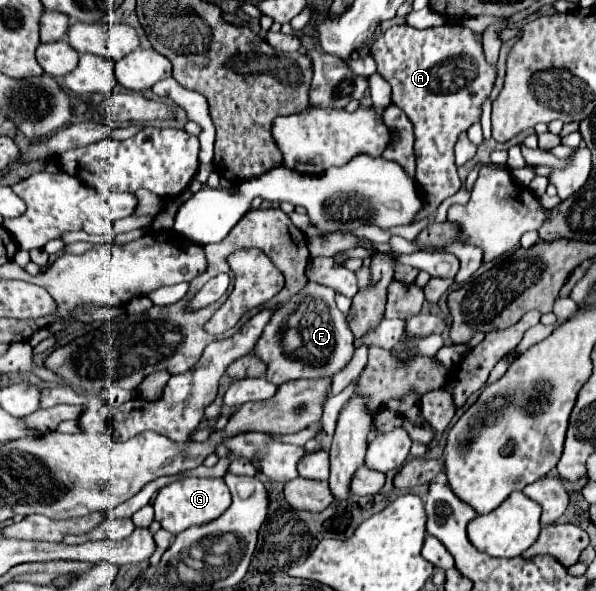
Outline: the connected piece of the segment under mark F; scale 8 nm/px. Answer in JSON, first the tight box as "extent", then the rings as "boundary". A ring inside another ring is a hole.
{"extent":[250,281,354,385],"boundary":[[[308,281],[300,293],[284,301],[262,331],[262,337],[250,351],[266,365],[266,381],[280,385],[294,379],[322,379],[342,371],[354,357],[354,335],[346,317],[338,311],[334,289]],[[290,333],[298,335],[298,347],[290,347]]]}

